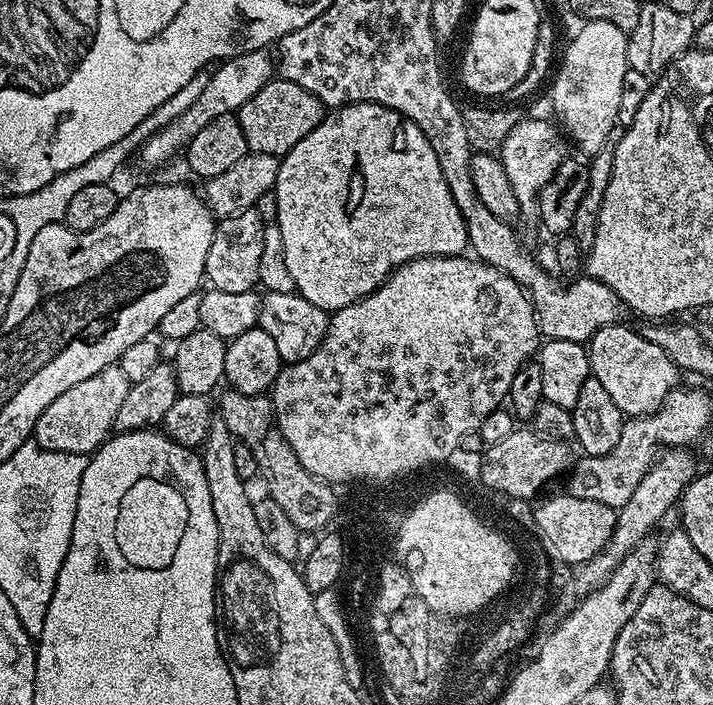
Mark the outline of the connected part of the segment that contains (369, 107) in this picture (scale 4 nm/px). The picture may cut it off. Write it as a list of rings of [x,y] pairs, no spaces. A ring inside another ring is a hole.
[[[349,104],[325,115],[320,125],[310,130],[310,134],[306,134],[306,138],[302,138],[302,142],[298,142],[298,146],[291,148],[280,160],[275,191],[275,224],[282,230],[282,250],[286,250],[286,267],[290,269],[290,278],[294,278],[296,292],[306,298],[306,302],[314,302],[314,306],[329,314],[369,296],[403,264],[409,264],[410,261],[423,256],[459,256],[468,248],[466,222],[458,206],[454,206],[450,186],[446,186],[446,178],[442,178],[442,166],[438,166],[438,157],[434,154],[430,142],[426,142],[426,134],[422,134],[422,130],[418,130],[414,122],[410,122],[399,112],[383,108],[380,104]]]

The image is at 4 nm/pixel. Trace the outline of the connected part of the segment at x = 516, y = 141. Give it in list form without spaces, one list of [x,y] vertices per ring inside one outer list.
[[[523,118],[505,137],[504,143],[498,149],[498,157],[505,166],[510,186],[517,195],[521,209],[528,210],[531,204],[533,207],[537,203],[542,186],[546,186],[546,182],[552,180],[552,175],[566,158],[564,144],[566,145],[565,137],[552,120]]]

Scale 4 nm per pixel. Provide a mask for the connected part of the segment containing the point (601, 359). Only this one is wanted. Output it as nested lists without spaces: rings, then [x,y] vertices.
[[[624,322],[602,326],[602,330],[592,335],[586,347],[590,375],[606,386],[610,398],[614,398],[618,410],[625,417],[645,416],[658,410],[658,406],[662,406],[662,398],[681,383],[682,372],[666,350],[647,341],[640,330],[627,328]]]

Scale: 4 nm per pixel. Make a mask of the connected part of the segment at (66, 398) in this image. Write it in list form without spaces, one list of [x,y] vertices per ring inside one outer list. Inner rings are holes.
[[[119,363],[98,370],[98,374],[78,382],[78,386],[70,386],[66,394],[58,394],[58,398],[54,398],[54,402],[50,402],[46,410],[42,410],[34,429],[34,442],[39,448],[66,454],[95,452],[109,439],[129,387],[126,374],[122,374]]]

